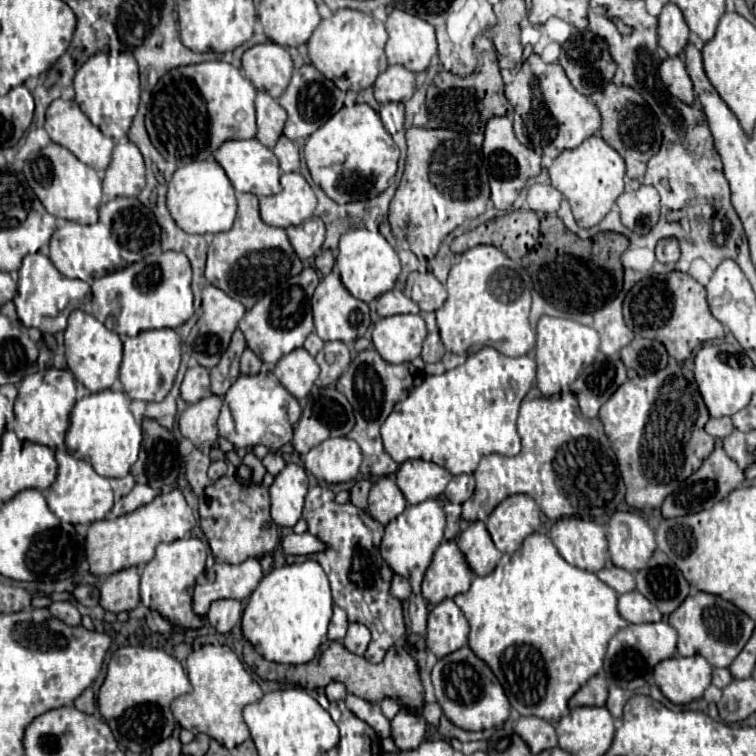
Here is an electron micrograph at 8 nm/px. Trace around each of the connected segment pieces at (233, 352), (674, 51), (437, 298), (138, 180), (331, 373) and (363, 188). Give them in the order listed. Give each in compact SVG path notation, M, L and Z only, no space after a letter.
M235 330L229 348L221 356L219 364L211 368L211 392L217 396L225 396L229 386L237 380L239 376L239 358L245 350L245 338L241 330Z
M665 4L659 14L659 46L669 54L677 56L689 40L689 28L685 18L675 4Z
M411 272L407 278L405 294L415 300L421 308L421 312L433 312L443 306L447 300L447 290L445 286L431 274L421 274L421 272Z
M121 142L113 150L113 160L105 170L103 194L107 198L137 196L145 188L145 166L133 142Z
M327 342L323 350L317 354L317 364L321 368L321 374L315 384L327 386L331 382L337 382L337 378L343 374L349 362L351 362L351 354L343 342Z
M367 104L343 106L307 140L307 168L311 178L335 202L347 204L381 194L397 172L399 148L381 124L379 114Z

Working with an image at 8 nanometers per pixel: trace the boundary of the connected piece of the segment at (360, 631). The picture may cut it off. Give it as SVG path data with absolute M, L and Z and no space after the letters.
M349 624L347 636L343 640L343 646L349 652L363 656L365 650L367 650L367 646L369 646L369 642L371 642L371 632L363 624Z

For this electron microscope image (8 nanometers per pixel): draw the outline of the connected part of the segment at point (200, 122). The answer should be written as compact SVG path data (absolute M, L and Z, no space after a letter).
M211 60L211 62L201 62L201 64L189 64L171 70L165 74L155 90L153 90L153 102L149 114L145 114L145 126L151 138L151 144L159 150L159 154L175 164L183 166L189 164L191 160L207 160L211 154L227 140L247 140L253 138L257 128L255 128L255 86L231 64L221 62L221 60Z

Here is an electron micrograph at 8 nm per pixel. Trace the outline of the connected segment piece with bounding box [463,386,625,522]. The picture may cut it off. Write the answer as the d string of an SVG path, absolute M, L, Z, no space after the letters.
M531 388L521 402L517 432L521 436L521 452L513 458L501 454L483 456L475 470L475 494L463 504L463 518L469 522L481 520L485 522L491 510L511 494L527 494L531 496L543 514L551 520L559 520L563 516L575 516L583 520L595 520L603 514L613 514L619 504L625 500L625 486L619 486L621 476L617 468L615 452L609 444L609 438L603 430L599 418L587 418L581 414L577 406L577 398L571 390L563 390L553 396L543 396L539 388Z

